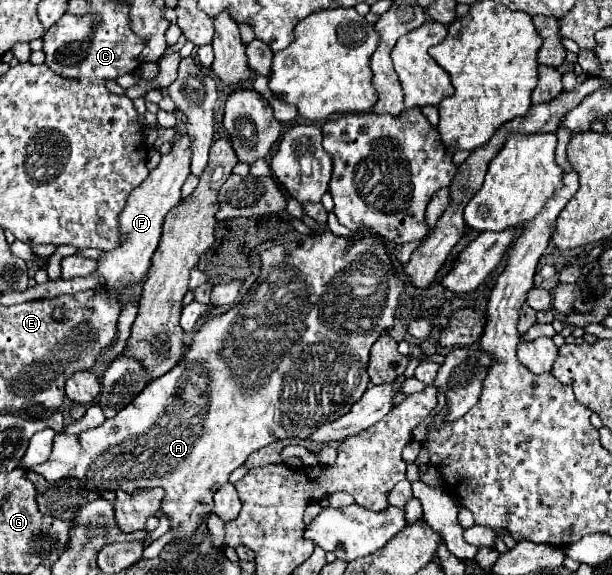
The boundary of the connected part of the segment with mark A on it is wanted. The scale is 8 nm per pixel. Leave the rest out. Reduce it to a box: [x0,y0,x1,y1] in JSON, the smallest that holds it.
[34,225,406,539]

